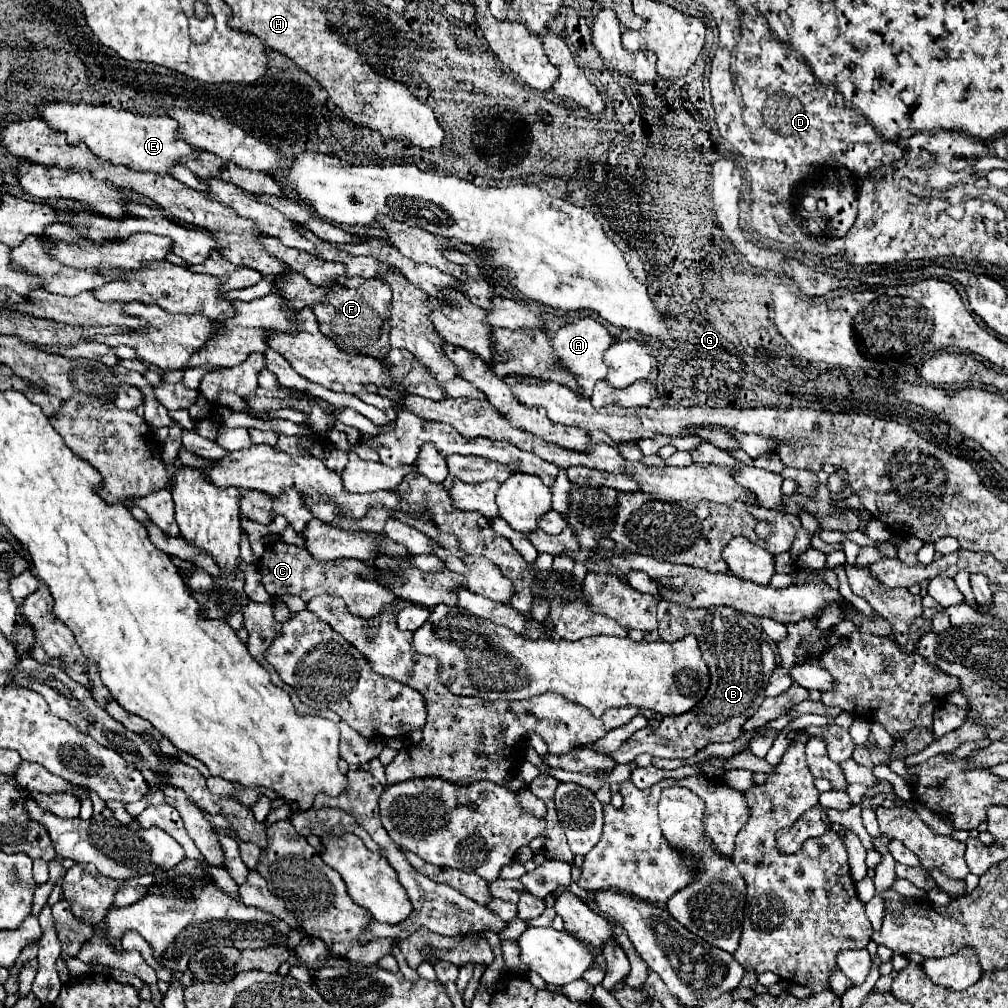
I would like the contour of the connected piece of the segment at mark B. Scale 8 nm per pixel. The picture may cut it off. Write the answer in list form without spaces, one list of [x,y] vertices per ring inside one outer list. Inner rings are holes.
[[[670,606],[668,610],[662,612],[660,618],[670,626],[664,630],[672,632],[674,638],[684,638],[688,634],[698,638],[702,658],[706,660],[708,670],[710,670],[710,686],[708,686],[706,696],[692,710],[678,714],[678,716],[664,716],[662,724],[658,728],[642,728],[638,732],[634,732],[616,752],[610,754],[618,764],[632,762],[642,752],[648,752],[648,754],[660,756],[660,758],[692,758],[700,748],[704,748],[712,742],[734,742],[742,734],[742,722],[746,722],[746,718],[750,718],[748,712],[758,702],[758,698],[764,696],[766,682],[770,680],[770,676],[776,668],[774,650],[770,648],[768,640],[764,638],[760,626],[752,624],[744,614],[738,614],[736,610],[730,610],[726,606],[710,606],[710,608],[698,608],[698,610]]]

